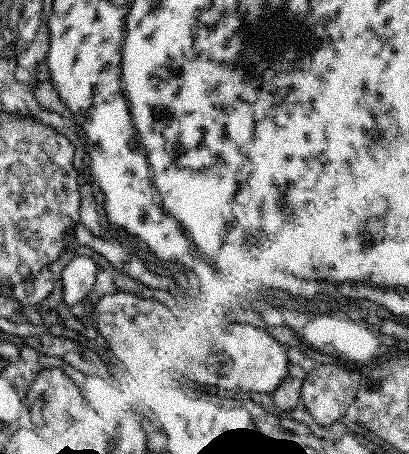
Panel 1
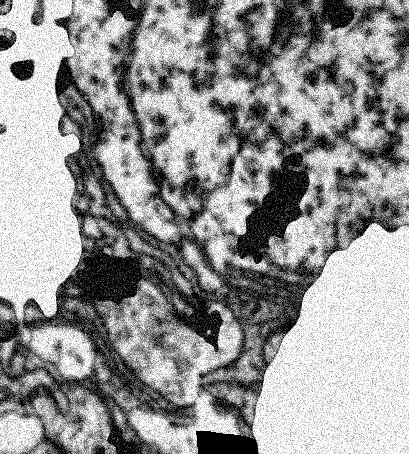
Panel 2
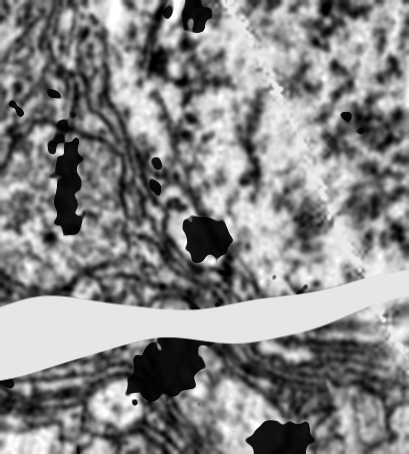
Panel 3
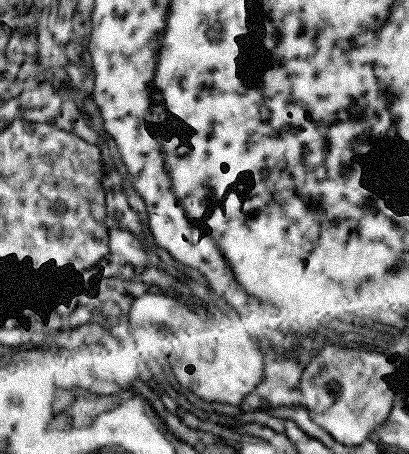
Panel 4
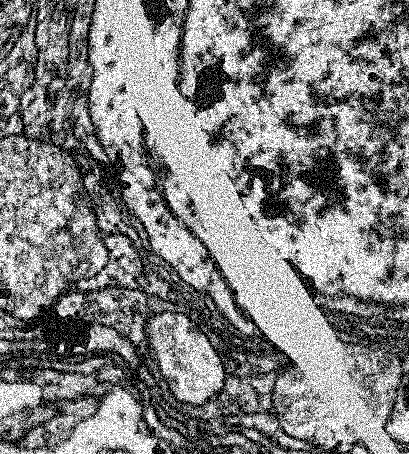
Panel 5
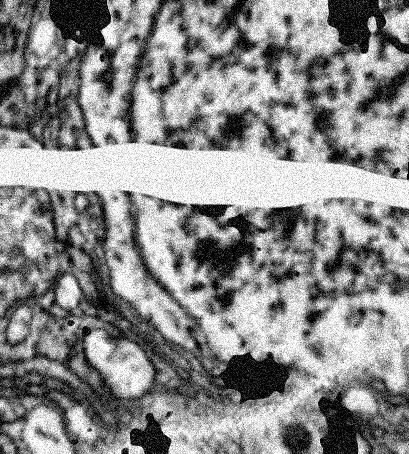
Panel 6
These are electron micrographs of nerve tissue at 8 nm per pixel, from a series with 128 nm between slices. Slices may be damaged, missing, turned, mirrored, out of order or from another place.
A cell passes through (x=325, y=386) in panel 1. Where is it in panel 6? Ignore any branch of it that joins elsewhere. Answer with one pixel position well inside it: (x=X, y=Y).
(x=292, y=446)

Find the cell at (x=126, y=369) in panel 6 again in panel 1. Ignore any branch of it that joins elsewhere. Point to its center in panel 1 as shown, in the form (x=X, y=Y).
(x=147, y=339)

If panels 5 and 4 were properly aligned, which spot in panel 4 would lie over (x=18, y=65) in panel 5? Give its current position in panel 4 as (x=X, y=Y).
(x=26, y=49)

